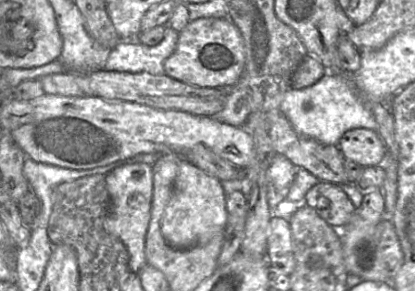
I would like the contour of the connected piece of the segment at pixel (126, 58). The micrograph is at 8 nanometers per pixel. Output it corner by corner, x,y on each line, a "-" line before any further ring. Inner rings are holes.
166,26
163,39
155,46
137,41
121,40
110,50
104,70
165,75
164,61
175,51
179,32

